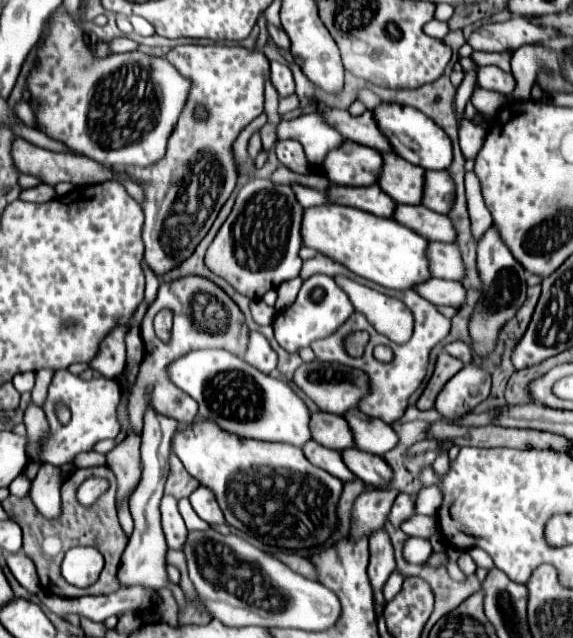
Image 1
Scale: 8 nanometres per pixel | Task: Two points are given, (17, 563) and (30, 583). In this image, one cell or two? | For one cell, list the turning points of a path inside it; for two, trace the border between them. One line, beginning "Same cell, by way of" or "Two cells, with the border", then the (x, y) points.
Same cell, by way of (23, 577)

